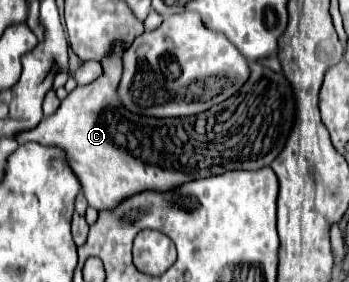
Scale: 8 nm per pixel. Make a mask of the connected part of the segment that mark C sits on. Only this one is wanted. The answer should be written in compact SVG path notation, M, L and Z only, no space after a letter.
M116 41L102 57L104 73L96 81L78 85L54 115L44 117L36 129L16 135L20 145L36 141L62 147L68 153L72 171L80 179L82 193L96 211L116 209L124 199L142 191L174 191L184 183L212 177L214 169L216 175L234 169L262 169L284 149L296 121L296 97L284 73L250 63L250 77L240 91L210 111L200 113L200 125L196 123L198 117L130 117L116 97L122 51L124 45Z

